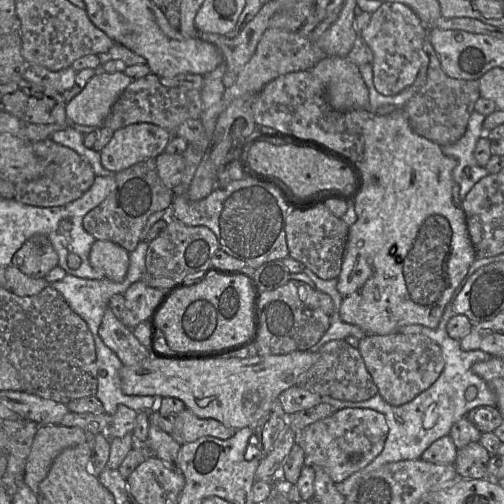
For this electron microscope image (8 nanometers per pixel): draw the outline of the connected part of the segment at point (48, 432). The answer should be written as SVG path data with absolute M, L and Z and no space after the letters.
M39 425L28 455L24 482L39 495L39 484L48 475L54 459L66 448L88 441L90 435L79 427Z

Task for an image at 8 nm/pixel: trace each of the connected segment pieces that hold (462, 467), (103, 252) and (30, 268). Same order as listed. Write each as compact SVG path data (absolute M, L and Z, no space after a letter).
M471 442L459 449L454 462L457 474L465 479L490 478L488 473L488 462L491 455L480 444Z
M96 240L89 252L89 262L93 269L104 277L121 282L129 268L129 252L120 245L107 240Z
M35 235L16 251L11 265L30 277L44 278L58 265L58 260L50 240L46 236Z

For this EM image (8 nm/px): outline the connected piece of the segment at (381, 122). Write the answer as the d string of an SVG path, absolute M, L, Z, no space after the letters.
M386 105L373 113L363 128L364 153L359 167L363 174L364 186L361 193L354 201L357 215L356 222L349 227L348 237L343 254L342 267L337 277L337 290L341 295L340 318L343 322L360 327L367 335L387 335L398 332L402 326L418 324L428 328L437 328L444 309L453 298L469 267L476 259L476 253L469 237L466 217L459 197L459 186L453 180L452 171L457 161L442 152L438 144L423 138L410 127L404 107Z

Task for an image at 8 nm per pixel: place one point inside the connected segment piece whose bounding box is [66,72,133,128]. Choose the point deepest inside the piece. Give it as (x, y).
(91, 106)

